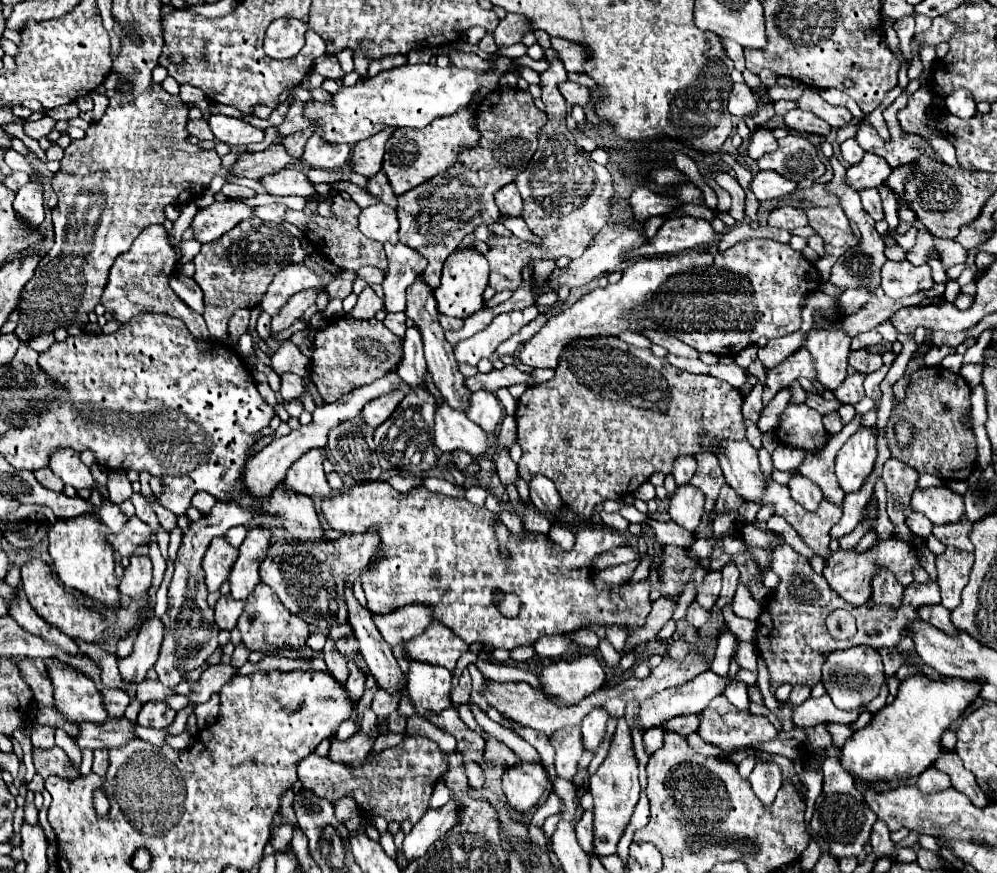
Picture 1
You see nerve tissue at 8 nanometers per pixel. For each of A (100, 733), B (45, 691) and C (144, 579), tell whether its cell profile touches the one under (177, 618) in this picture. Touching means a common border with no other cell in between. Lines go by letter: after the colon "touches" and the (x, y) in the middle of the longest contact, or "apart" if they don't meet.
A: apart
B: apart
C: apart

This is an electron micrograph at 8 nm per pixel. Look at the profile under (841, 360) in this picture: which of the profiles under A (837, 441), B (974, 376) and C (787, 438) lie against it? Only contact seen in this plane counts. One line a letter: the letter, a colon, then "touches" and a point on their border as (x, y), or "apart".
A: apart
B: apart
C: apart

